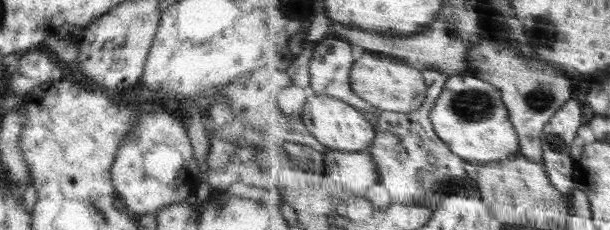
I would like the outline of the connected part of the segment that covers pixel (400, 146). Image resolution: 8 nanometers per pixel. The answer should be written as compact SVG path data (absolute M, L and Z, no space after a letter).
M426 68L423 72L429 85L428 99L423 108L413 112L383 111L377 125L378 135L369 149L375 155L383 184L387 184L396 204L432 204L434 199L444 199L465 183L472 182L465 170L467 161L453 152L432 121L431 112L444 94L450 74L437 68Z

